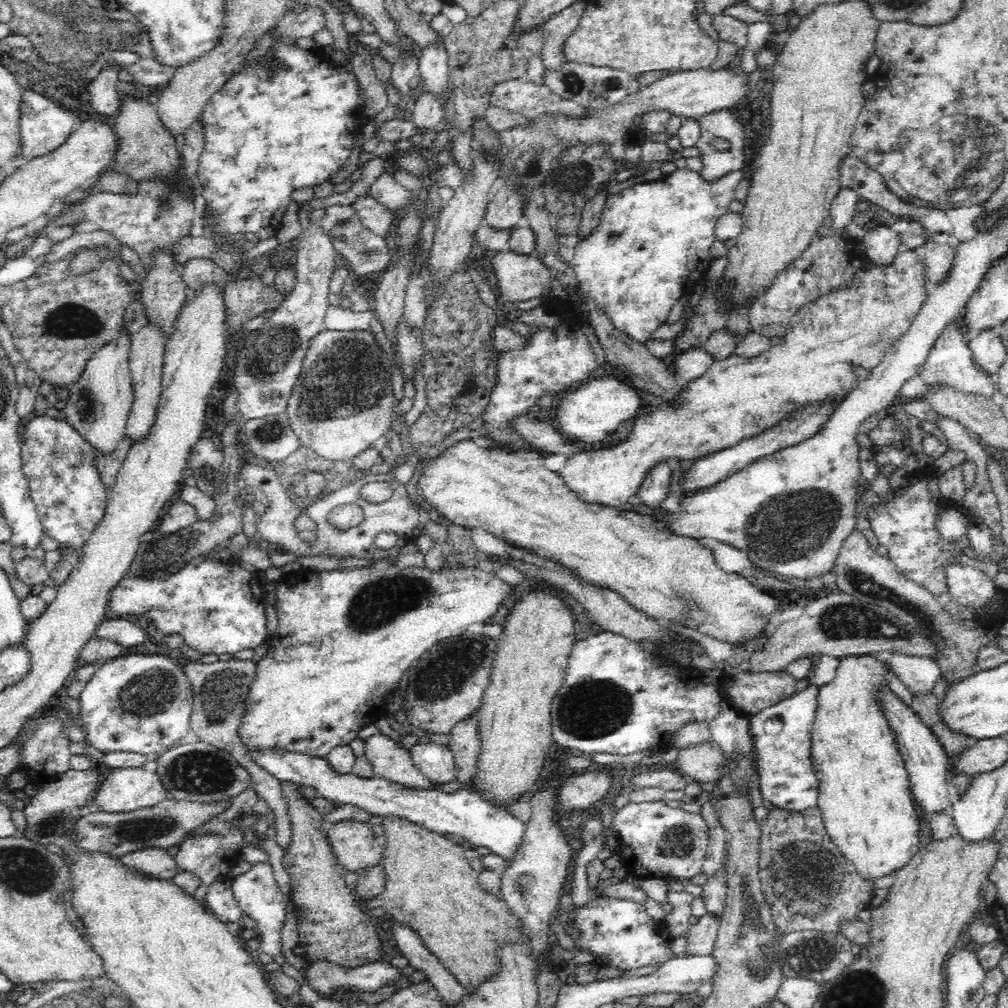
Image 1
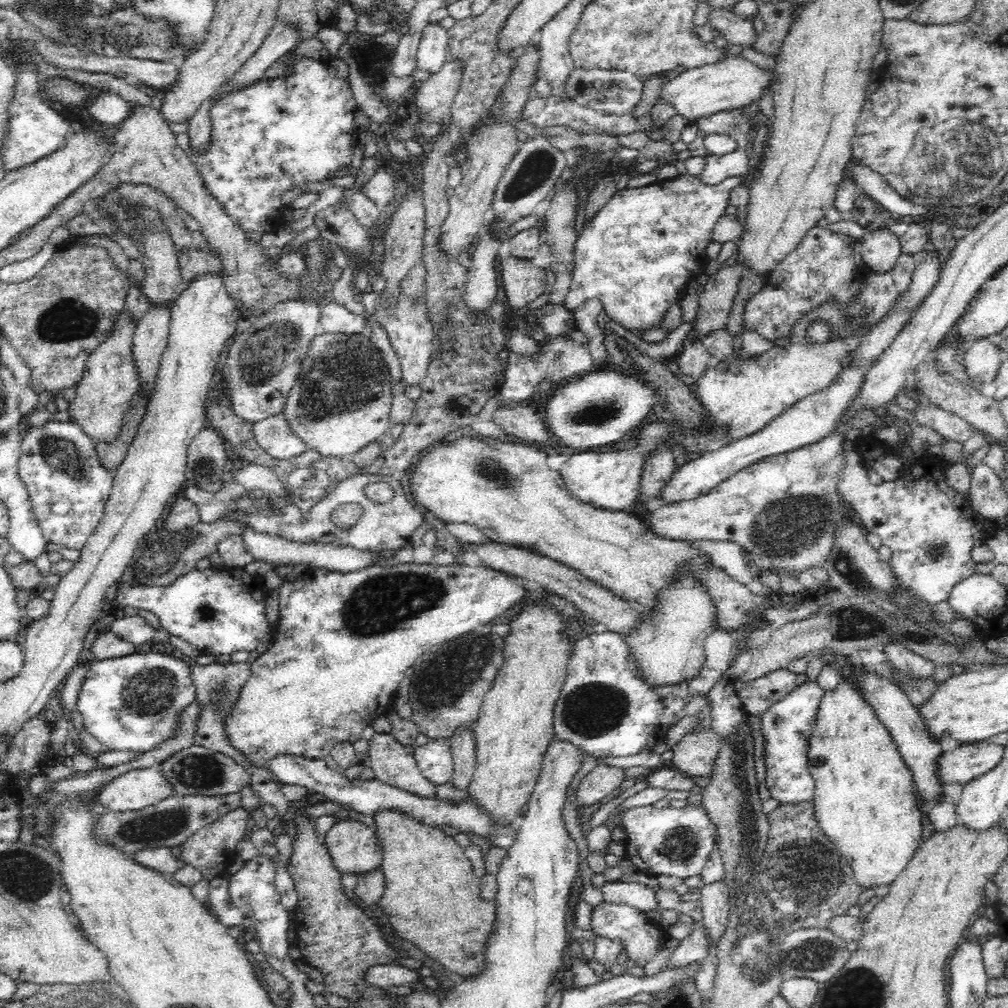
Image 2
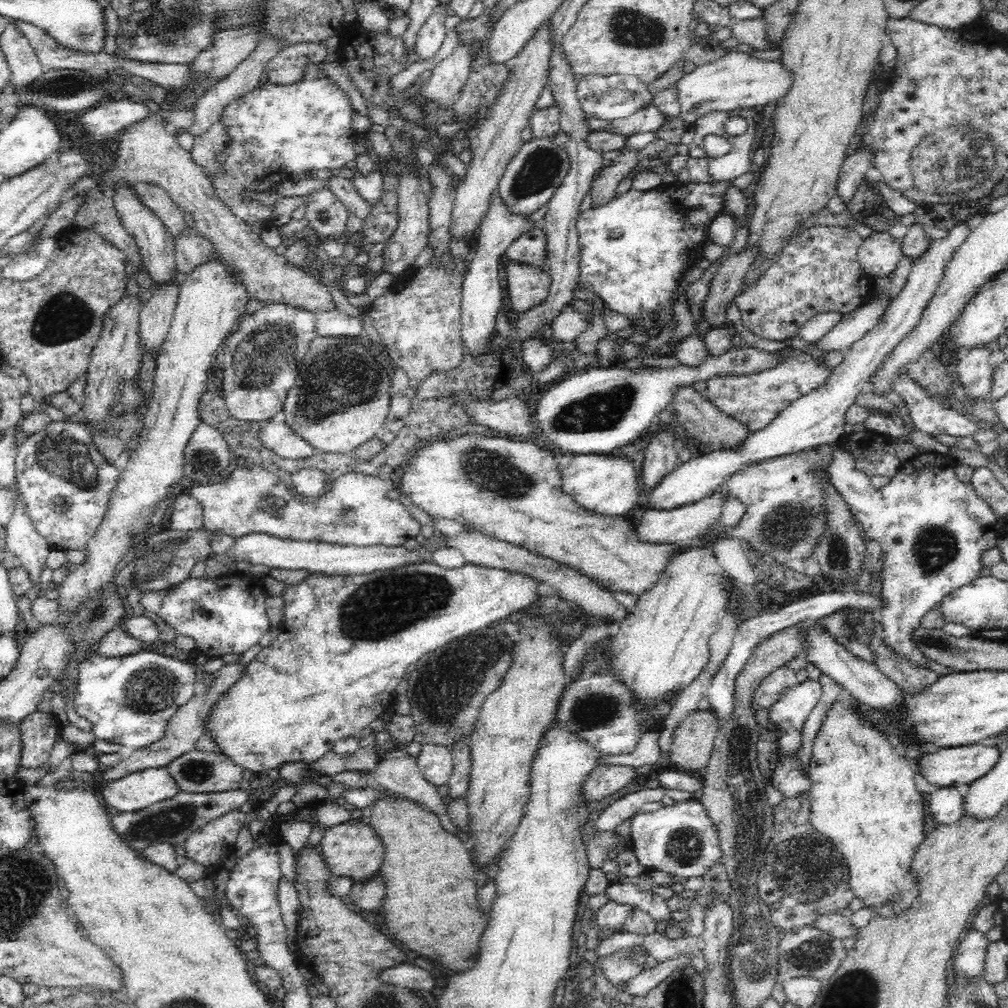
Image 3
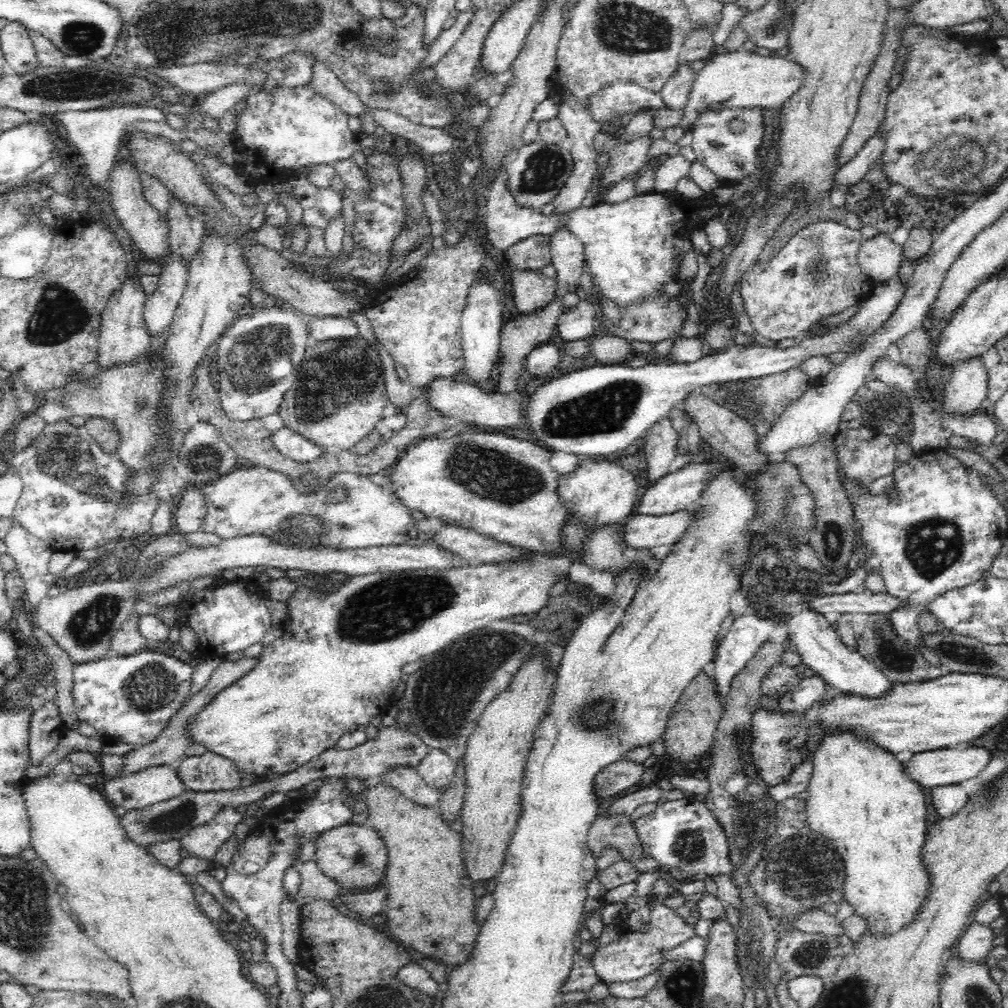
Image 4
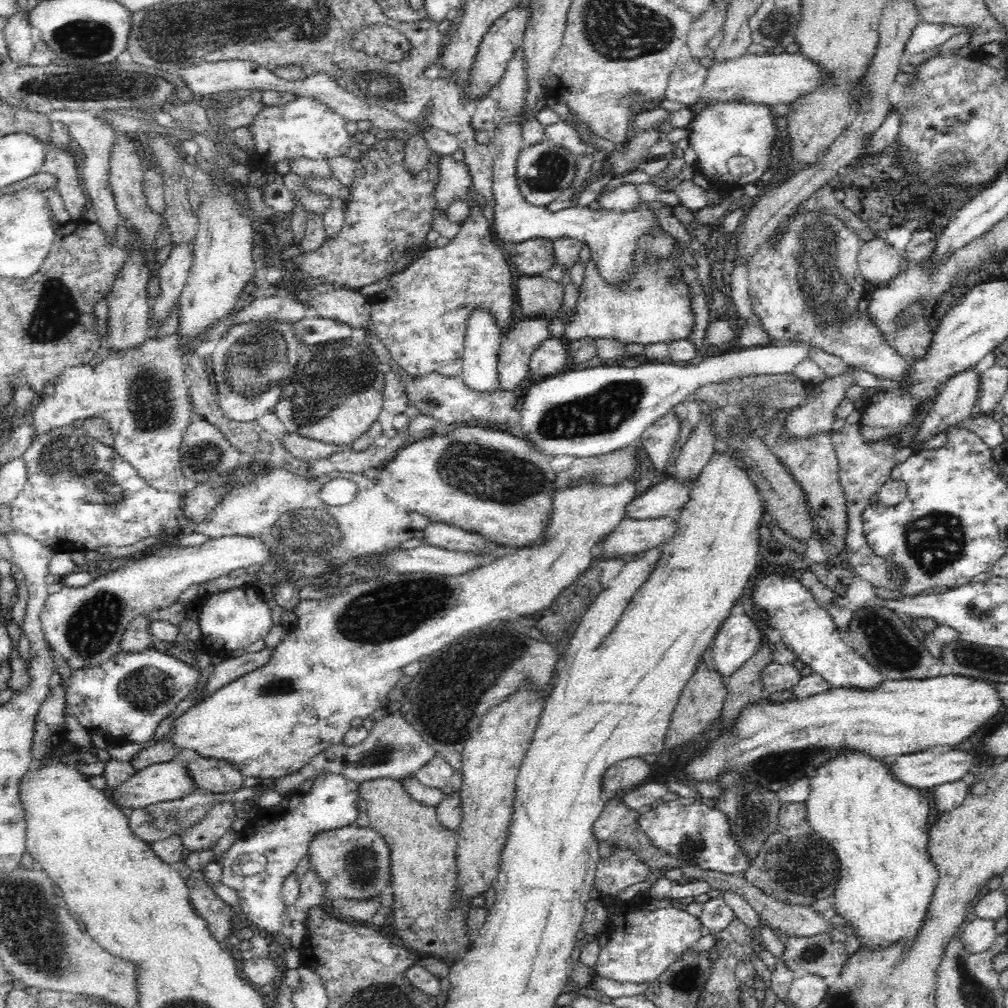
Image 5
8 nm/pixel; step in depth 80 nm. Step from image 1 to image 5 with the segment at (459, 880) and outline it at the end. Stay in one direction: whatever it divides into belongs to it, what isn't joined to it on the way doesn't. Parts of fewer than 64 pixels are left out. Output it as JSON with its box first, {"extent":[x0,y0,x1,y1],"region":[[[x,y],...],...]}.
{"extent":[359,778,471,963],"region":[[[377,778],[359,783],[360,796],[366,802],[368,827],[378,832],[388,844],[391,854],[390,891],[394,895],[394,905],[390,911],[389,921],[396,929],[403,942],[424,956],[439,958],[448,963],[454,962],[470,950],[471,944],[464,931],[468,906],[453,908],[451,902],[458,882],[456,877],[456,849],[458,834],[442,827],[437,818],[437,810],[417,802],[409,794],[402,781],[393,778]]]}

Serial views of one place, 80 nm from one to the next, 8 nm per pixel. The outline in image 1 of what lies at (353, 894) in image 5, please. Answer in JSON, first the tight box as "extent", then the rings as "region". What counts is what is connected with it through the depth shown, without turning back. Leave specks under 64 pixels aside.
{"extent":[327,820,383,872],"region":[[[354,820],[338,822],[330,828],[327,838],[338,865],[346,872],[373,868],[383,857],[383,847],[368,824]]]}

